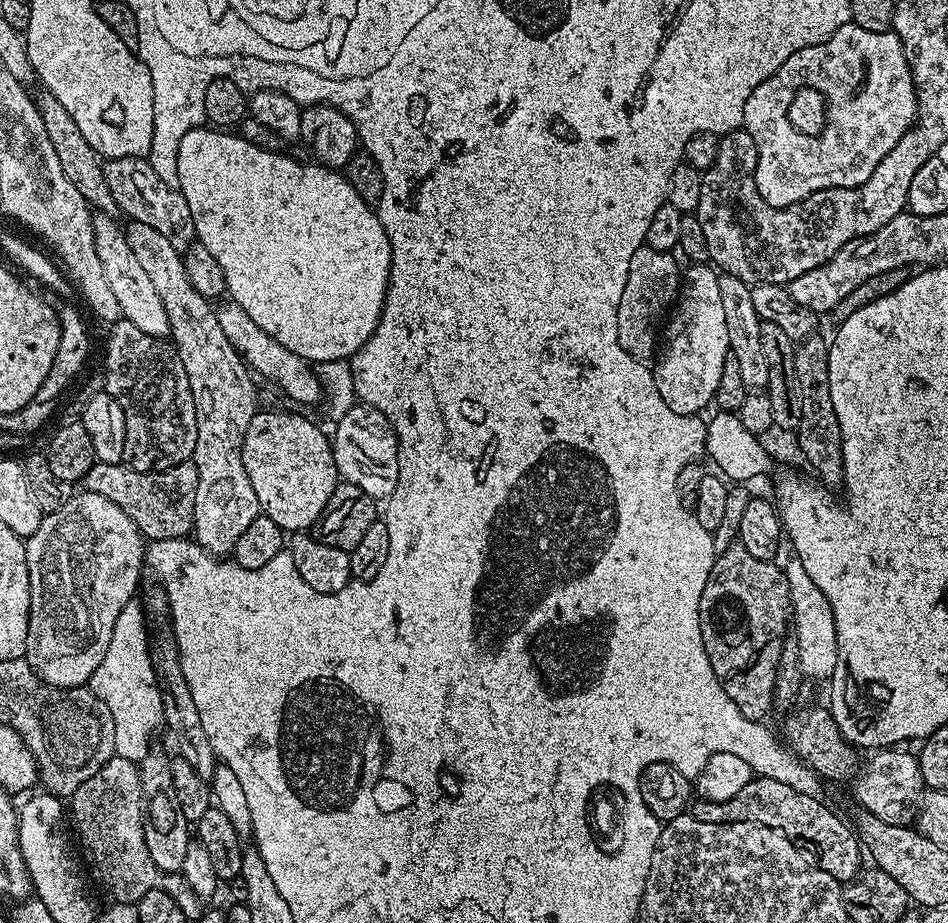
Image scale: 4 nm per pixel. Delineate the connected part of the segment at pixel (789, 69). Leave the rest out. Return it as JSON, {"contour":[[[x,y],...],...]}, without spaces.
{"contour":[[[851,22],[846,23],[842,26],[842,30],[830,32],[818,46],[796,49],[794,54],[790,54],[786,58],[786,62],[782,62],[778,66],[778,70],[774,70],[770,74],[770,78],[761,82],[746,98],[743,129],[750,134],[750,138],[754,138],[754,146],[758,146],[756,179],[754,181],[755,195],[764,199],[764,202],[772,208],[788,208],[799,200],[810,198],[810,194],[814,194],[818,190],[828,192],[831,188],[857,188],[862,182],[866,182],[866,178],[870,178],[870,174],[874,174],[878,162],[882,162],[882,158],[886,158],[886,154],[890,154],[890,150],[896,148],[900,139],[916,123],[916,118],[916,87],[912,81],[912,71],[906,62],[906,54],[902,50],[902,42],[896,37],[895,32],[891,30],[886,32],[862,30],[862,26]]]}

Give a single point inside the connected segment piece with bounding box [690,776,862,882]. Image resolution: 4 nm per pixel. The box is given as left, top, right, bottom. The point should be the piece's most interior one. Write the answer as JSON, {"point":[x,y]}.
{"point":[805,819]}

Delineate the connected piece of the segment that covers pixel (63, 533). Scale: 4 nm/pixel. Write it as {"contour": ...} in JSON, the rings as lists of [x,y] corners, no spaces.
{"contour":[[[80,490],[69,496],[61,508],[43,517],[37,532],[27,537],[24,549],[30,574],[30,618],[24,656],[50,687],[83,688],[106,655],[122,606],[133,603],[132,595],[140,584],[140,567],[146,564],[146,539],[130,515],[109,498]]]}

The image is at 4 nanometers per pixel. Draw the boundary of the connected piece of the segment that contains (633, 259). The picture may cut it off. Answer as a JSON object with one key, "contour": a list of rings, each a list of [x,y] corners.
{"contour":[[[647,246],[634,250],[634,254],[630,256],[630,274],[626,274],[626,287],[622,289],[622,302],[618,302],[616,307],[620,351],[645,362],[657,355],[656,335],[659,332],[661,335],[662,325],[670,309],[677,303],[681,288],[682,264],[672,252],[654,250]]]}

